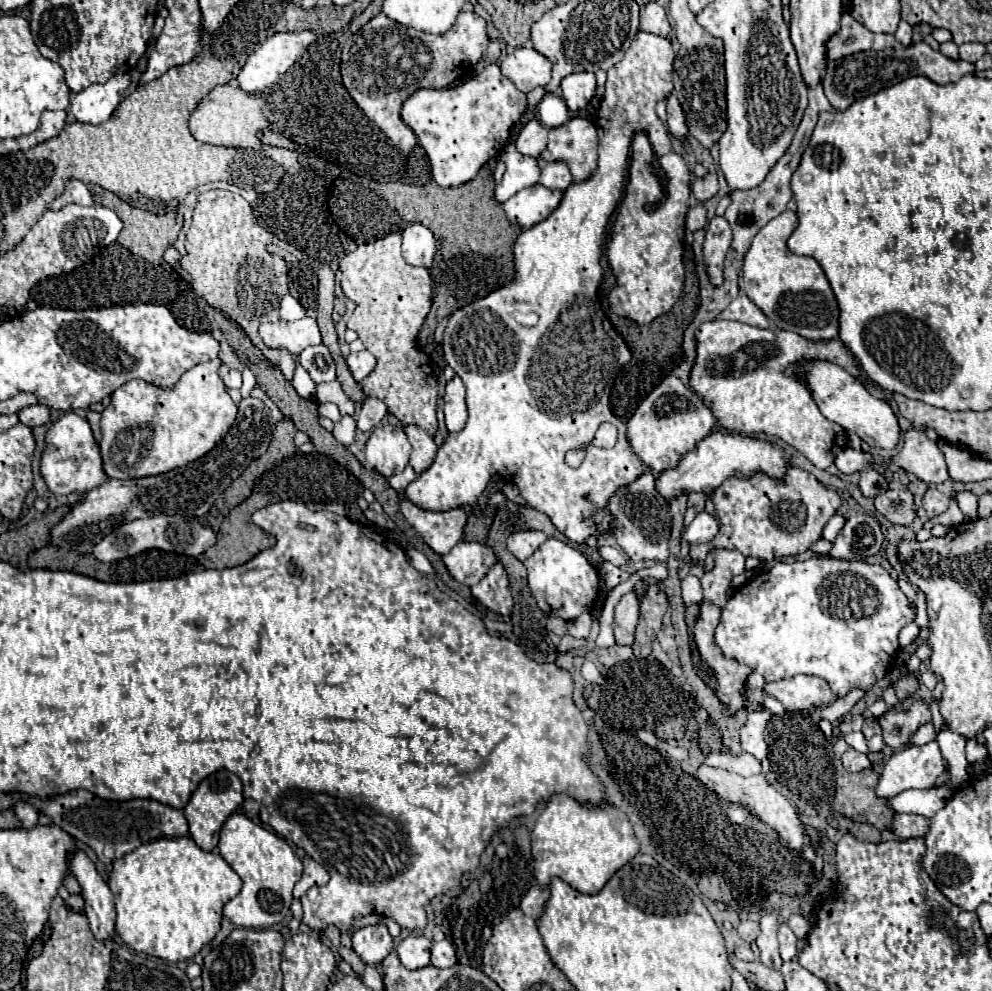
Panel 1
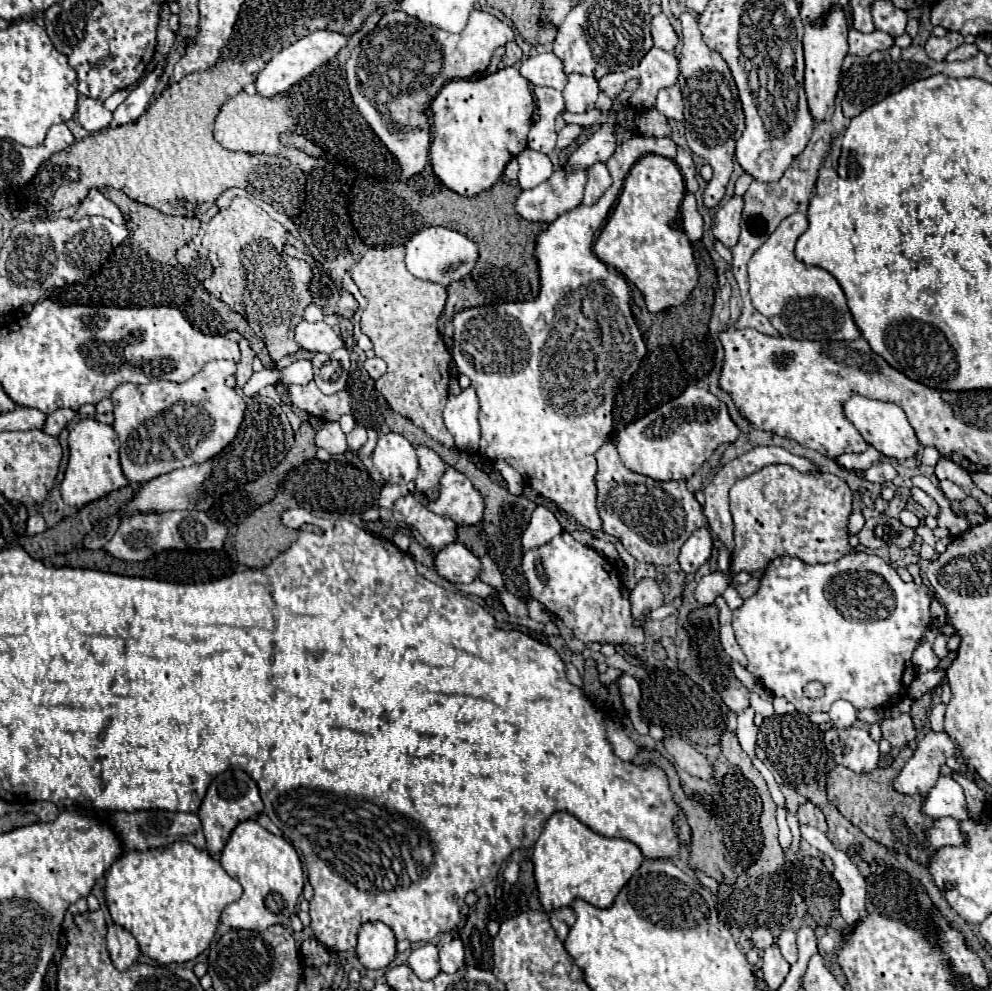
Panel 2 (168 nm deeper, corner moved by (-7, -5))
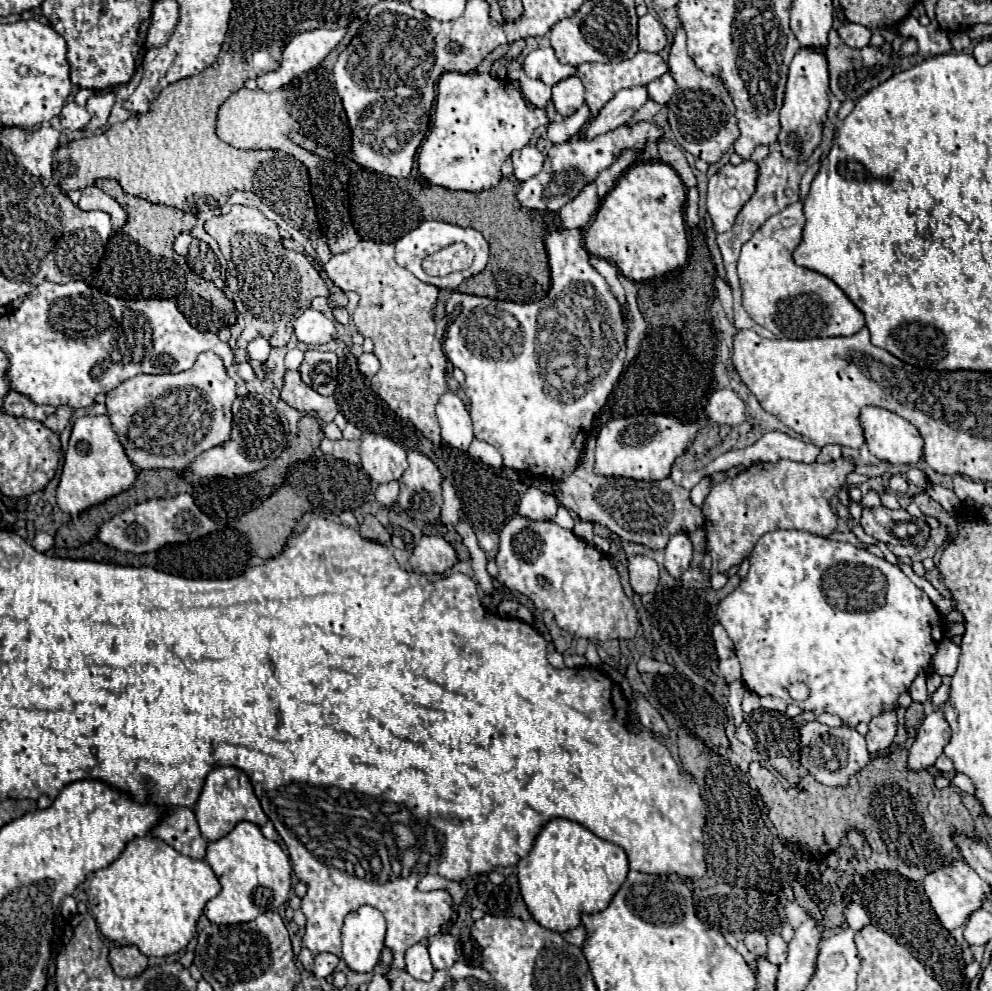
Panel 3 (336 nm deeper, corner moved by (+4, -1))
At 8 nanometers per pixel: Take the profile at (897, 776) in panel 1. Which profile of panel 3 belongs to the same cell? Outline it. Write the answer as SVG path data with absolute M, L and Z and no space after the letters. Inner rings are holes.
M940 710L930 712L916 734L916 740L908 752L908 768L912 772L920 772L936 762L936 758L942 754L944 746L950 740L950 728L948 722L942 718Z

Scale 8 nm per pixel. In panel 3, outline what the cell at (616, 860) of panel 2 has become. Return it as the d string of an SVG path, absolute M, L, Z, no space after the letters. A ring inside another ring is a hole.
M566 818L546 822L530 854L518 862L520 892L532 918L554 932L566 932L578 926L582 912L604 910L626 880L626 874L628 856L620 846L598 838L588 828Z

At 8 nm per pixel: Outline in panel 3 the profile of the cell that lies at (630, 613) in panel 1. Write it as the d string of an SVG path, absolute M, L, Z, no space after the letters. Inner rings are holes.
M634 556L628 560L628 572L630 572L630 584L632 590L640 596L650 594L658 586L658 566L648 556Z

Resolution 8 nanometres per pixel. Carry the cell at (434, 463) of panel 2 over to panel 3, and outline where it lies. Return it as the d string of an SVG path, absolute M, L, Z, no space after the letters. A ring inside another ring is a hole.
M410 450L408 470L400 478L398 504L410 518L418 522L438 520L442 504L440 482L442 474L436 468L436 464L422 452Z

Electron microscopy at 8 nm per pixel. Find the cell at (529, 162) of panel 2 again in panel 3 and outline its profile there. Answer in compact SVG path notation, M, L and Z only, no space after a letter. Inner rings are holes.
M526 144L520 150L514 150L510 154L510 158L512 158L512 164L514 164L514 176L520 182L532 178L536 172L540 172L540 168L544 164L542 152L536 146L532 146L532 144Z

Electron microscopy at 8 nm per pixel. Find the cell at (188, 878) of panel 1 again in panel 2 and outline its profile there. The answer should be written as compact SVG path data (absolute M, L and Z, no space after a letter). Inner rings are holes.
M175 842L171 846L151 848L147 852L125 852L109 868L105 884L105 902L111 912L111 920L137 938L141 954L161 964L195 960L211 944L221 910L239 900L241 894L241 884L223 870L219 860L213 860L209 852L199 850L189 842Z

